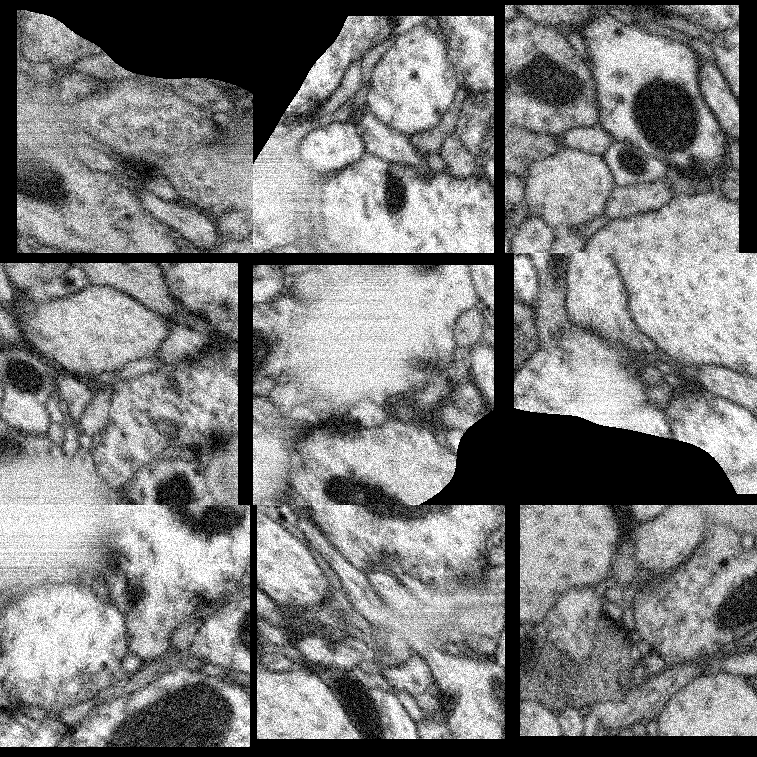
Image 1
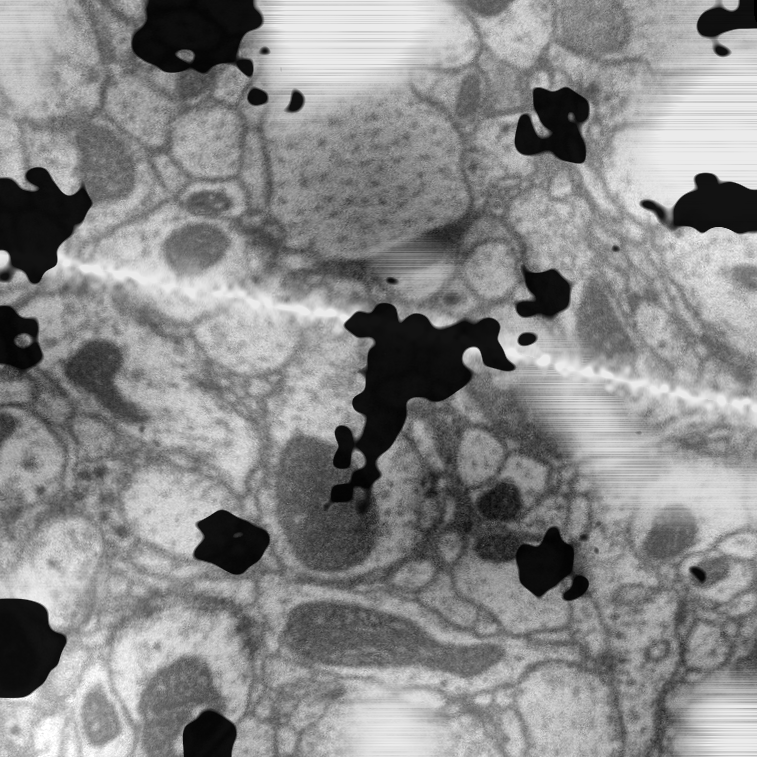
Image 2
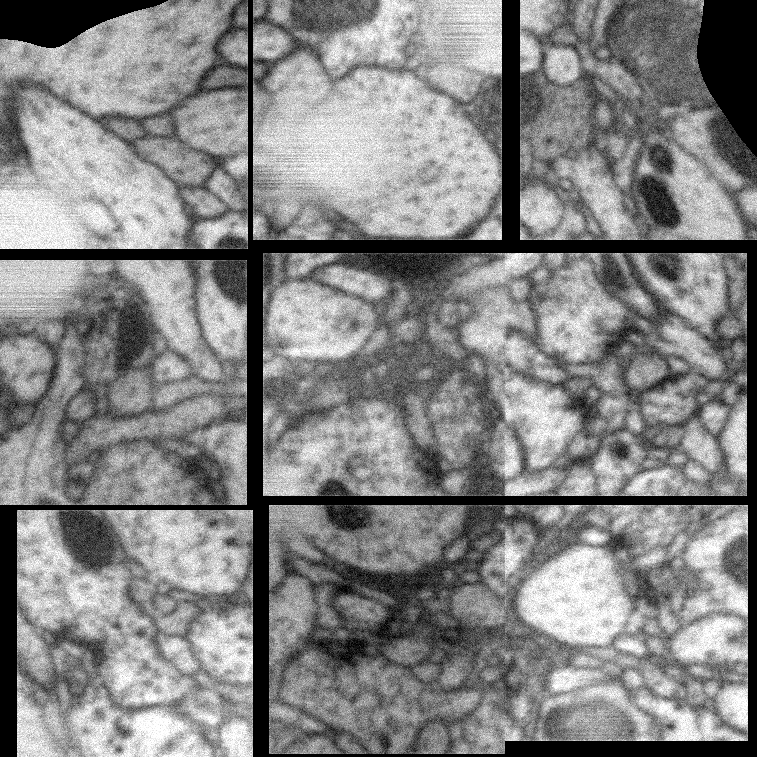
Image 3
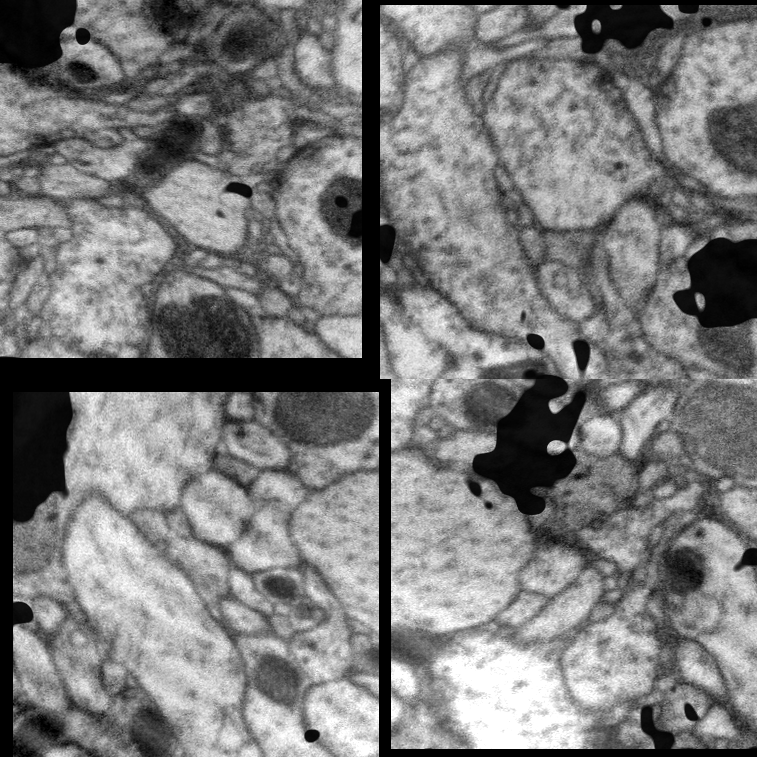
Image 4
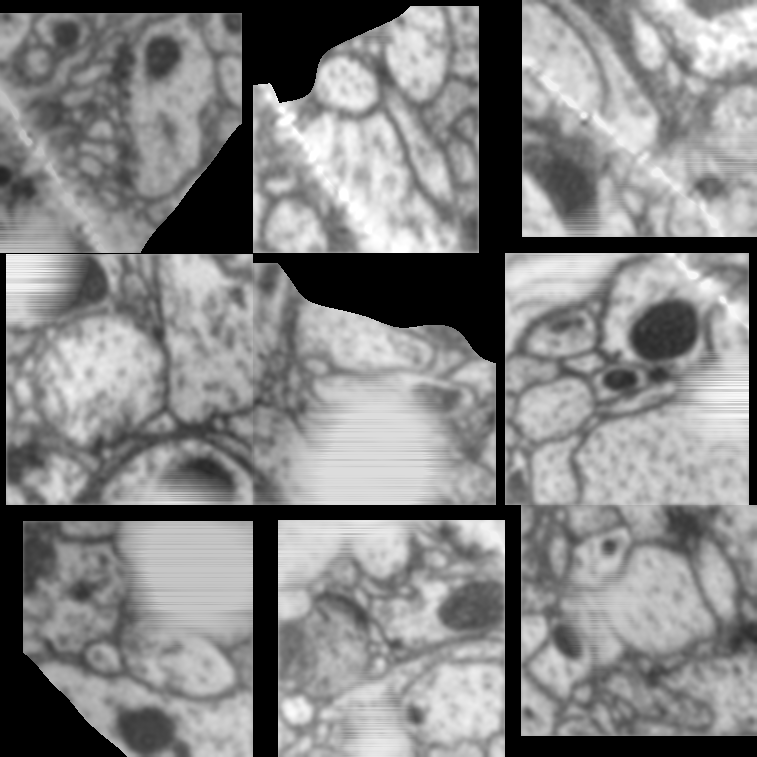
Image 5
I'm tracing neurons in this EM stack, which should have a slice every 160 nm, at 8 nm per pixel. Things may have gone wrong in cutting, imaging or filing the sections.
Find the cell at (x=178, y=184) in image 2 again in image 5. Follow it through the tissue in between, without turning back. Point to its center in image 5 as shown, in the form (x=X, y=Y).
(x=591, y=364)

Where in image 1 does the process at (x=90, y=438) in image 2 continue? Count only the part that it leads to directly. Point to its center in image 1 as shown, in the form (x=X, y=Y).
(x=461, y=161)

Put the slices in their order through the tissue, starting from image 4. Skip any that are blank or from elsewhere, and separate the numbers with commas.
4, 3, 5, 1, 2

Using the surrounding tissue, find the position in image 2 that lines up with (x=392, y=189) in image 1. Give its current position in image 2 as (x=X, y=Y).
(x=77, y=360)

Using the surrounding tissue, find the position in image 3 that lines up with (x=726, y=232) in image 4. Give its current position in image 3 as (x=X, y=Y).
(x=357, y=604)

